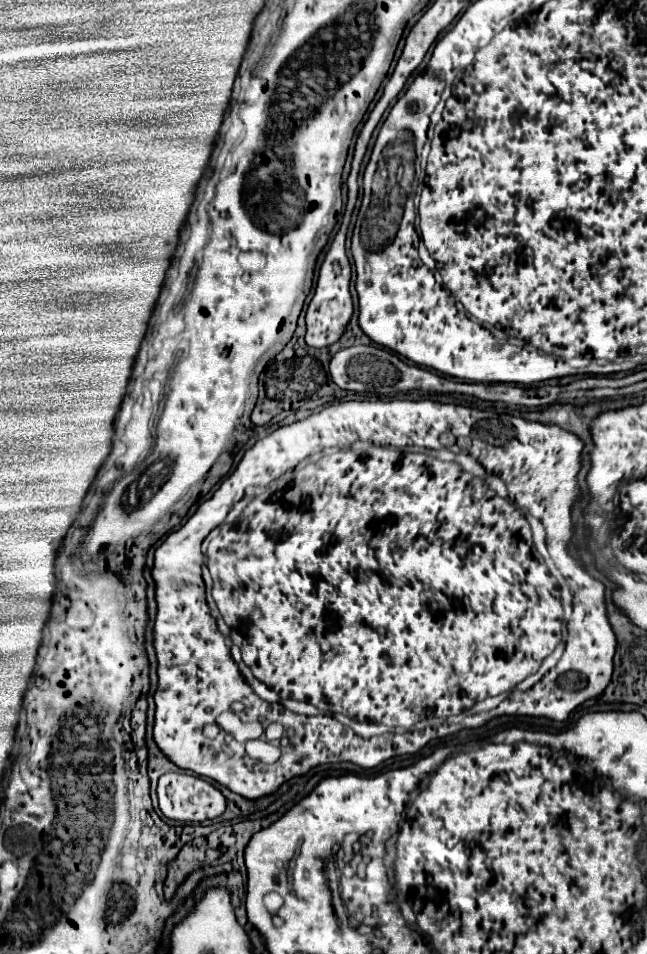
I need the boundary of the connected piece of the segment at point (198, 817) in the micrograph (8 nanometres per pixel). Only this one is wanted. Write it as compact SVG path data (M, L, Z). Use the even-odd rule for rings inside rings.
M170 772L160 776L158 780L158 806L166 818L178 820L178 822L204 822L220 816L226 810L226 798L224 794L210 784L208 780L200 776L192 776L187 773Z

